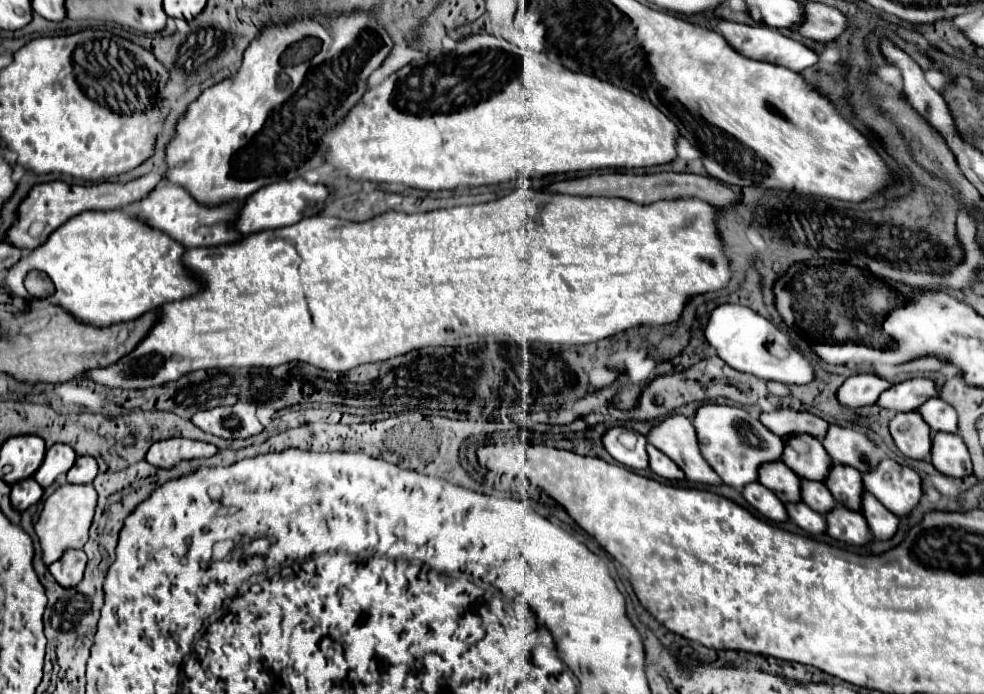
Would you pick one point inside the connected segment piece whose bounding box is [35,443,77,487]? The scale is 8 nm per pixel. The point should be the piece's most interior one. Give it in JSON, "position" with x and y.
{"position":[59,457]}

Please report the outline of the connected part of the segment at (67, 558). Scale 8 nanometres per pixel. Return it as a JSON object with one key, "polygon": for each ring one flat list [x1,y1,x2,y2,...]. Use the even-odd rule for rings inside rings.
{"polygon":[[67,549,61,559,49,565,51,575,63,587,75,587,83,579,87,555,81,549]]}

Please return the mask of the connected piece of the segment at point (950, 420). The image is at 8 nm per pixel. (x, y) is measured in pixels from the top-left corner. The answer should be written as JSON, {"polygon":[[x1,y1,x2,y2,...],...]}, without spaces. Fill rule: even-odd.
{"polygon":[[939,397,927,399,917,411,921,413,923,421,933,431,947,431,947,433,957,431,957,413,955,413,955,409,949,403,941,401]]}

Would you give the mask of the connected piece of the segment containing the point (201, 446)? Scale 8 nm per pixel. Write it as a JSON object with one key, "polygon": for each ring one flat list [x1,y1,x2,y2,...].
{"polygon":[[165,439,165,441,157,441,155,445,151,445,151,449,147,451,147,461,155,467,161,469,171,469,181,461,189,461,189,459,203,459,203,457,213,457,219,449,213,443,205,443,205,441,193,441,193,439]]}

